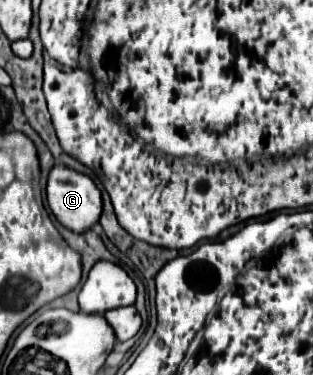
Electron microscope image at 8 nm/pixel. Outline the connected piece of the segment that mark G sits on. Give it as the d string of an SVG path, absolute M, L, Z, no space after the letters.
M54 166L48 176L46 195L49 208L58 218L58 222L76 234L88 232L94 226L94 222L100 220L102 196L100 196L100 190L94 186L94 182L86 174L74 172L66 166Z

